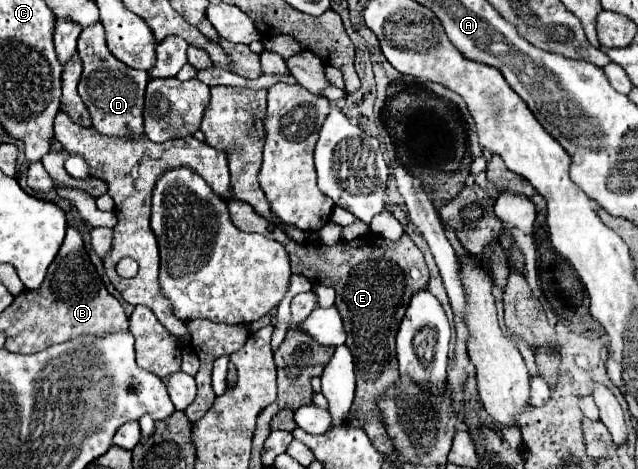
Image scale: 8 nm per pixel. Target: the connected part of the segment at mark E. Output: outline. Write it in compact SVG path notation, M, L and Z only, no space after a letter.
M229 200L229 214L233 224L245 232L259 232L283 244L291 260L291 272L303 274L305 278L313 278L317 284L331 284L337 292L337 310L343 318L343 326L347 332L345 346L355 356L357 368L357 390L353 408L349 412L349 424L363 428L371 438L373 446L383 452L393 452L393 440L389 438L381 410L377 402L387 392L387 388L399 380L397 356L395 356L395 336L399 324L405 316L405 310L411 302L413 292L425 290L429 284L429 270L423 260L423 252L415 246L415 242L403 234L401 240L391 242L381 236L361 236L351 242L337 242L333 246L313 246L313 244L293 244L287 240L285 232L277 226L271 228L267 220L257 218L257 212L249 208L249 204L241 200Z

